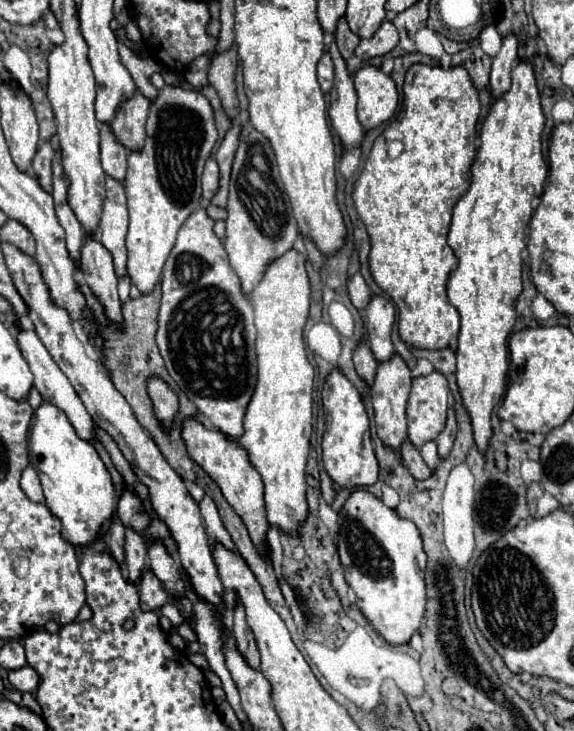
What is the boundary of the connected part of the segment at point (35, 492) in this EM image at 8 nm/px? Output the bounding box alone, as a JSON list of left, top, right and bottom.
[20,467,44,503]

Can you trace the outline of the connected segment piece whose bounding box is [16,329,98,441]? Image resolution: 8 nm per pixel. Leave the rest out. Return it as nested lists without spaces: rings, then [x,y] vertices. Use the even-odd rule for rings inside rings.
[[[18,329],[18,331],[16,331],[16,339],[18,339],[20,351],[22,351],[24,359],[28,361],[30,371],[32,371],[32,375],[34,375],[34,387],[40,391],[42,399],[48,401],[48,403],[52,403],[52,405],[56,405],[58,409],[62,409],[62,411],[66,413],[68,421],[72,423],[72,427],[74,427],[74,431],[76,431],[76,435],[78,435],[80,439],[84,439],[84,441],[92,441],[92,439],[96,439],[98,435],[96,435],[96,429],[94,429],[94,421],[92,421],[92,417],[88,415],[86,407],[82,405],[80,397],[76,395],[74,387],[70,385],[68,377],[66,377],[66,375],[58,369],[58,365],[52,361],[50,353],[46,351],[46,347],[44,347],[42,341],[38,339],[38,335],[36,335],[32,329]]]

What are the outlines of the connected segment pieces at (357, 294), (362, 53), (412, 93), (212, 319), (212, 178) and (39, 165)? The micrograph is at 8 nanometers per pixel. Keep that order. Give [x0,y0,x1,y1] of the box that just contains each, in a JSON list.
[[348,273,370,313],[356,21,398,61],[354,65,480,349],[156,209,256,437],[202,157,218,199],[32,145,54,193]]

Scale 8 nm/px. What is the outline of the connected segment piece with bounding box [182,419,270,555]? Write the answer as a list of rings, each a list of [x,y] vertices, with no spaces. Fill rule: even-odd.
[[[186,419],[184,421],[184,429],[182,429],[182,437],[188,445],[188,453],[190,457],[200,463],[200,467],[204,467],[204,471],[218,483],[218,487],[222,489],[222,495],[226,497],[226,501],[234,507],[234,511],[244,519],[248,533],[252,537],[252,541],[256,543],[258,551],[262,555],[268,553],[268,545],[266,545],[266,531],[268,531],[268,521],[266,521],[266,511],[264,511],[264,485],[260,475],[256,473],[256,469],[252,467],[252,463],[248,461],[246,451],[232,439],[226,439],[222,433],[212,431],[208,427],[204,427],[200,421],[196,419]]]

